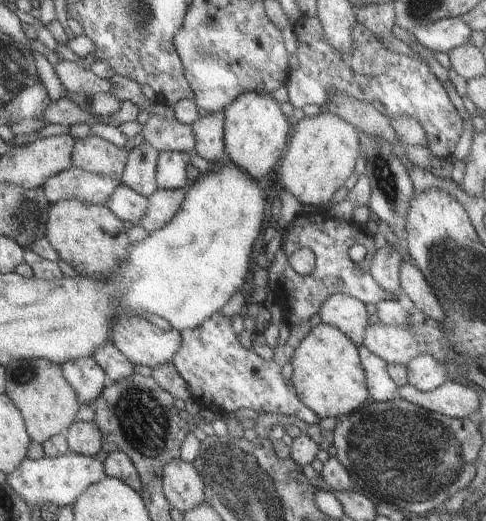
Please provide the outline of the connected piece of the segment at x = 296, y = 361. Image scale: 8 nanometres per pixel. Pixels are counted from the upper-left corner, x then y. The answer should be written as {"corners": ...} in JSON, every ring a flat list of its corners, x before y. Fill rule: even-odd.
{"corners":[[323,322,312,327,294,347,288,362,292,367,289,379,291,387,299,401,318,418,341,419,368,401,358,349,336,327]]}

